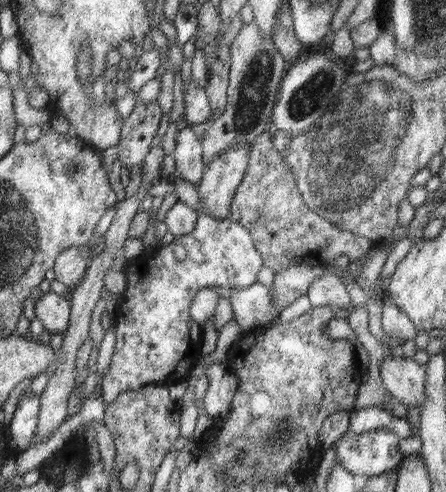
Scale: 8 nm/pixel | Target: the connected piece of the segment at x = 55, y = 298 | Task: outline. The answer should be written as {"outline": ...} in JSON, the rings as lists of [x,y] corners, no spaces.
{"outline":[[[49,291],[44,293],[34,305],[36,319],[42,322],[51,334],[63,333],[71,323],[69,301],[63,295]]]}

